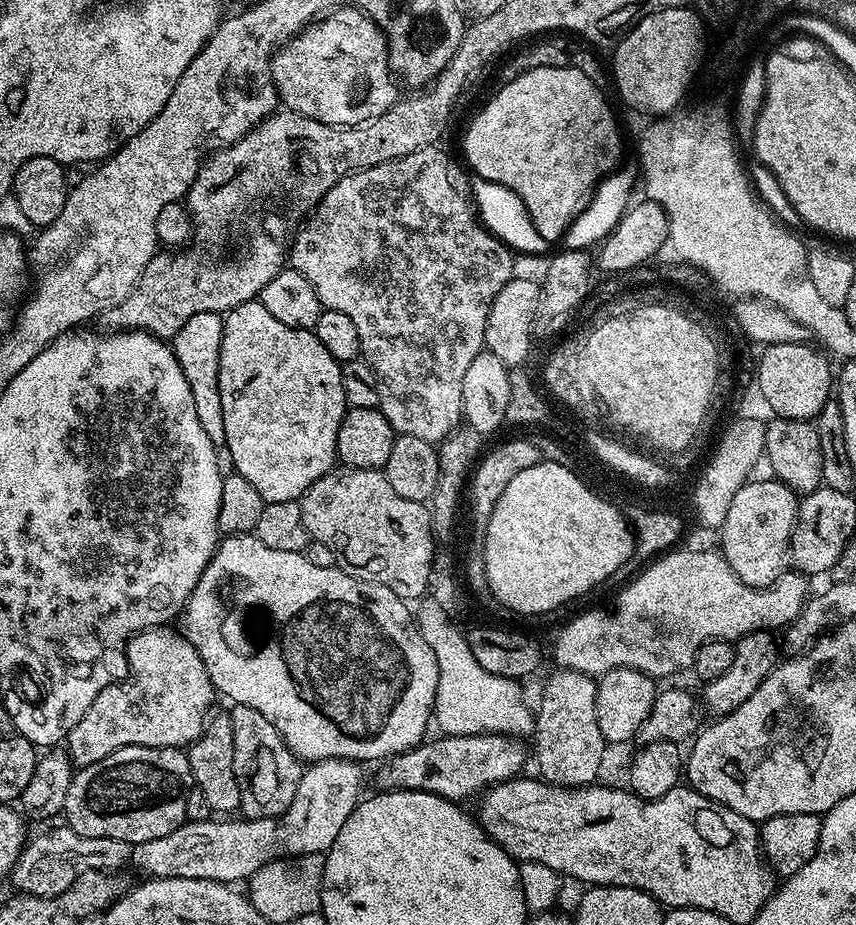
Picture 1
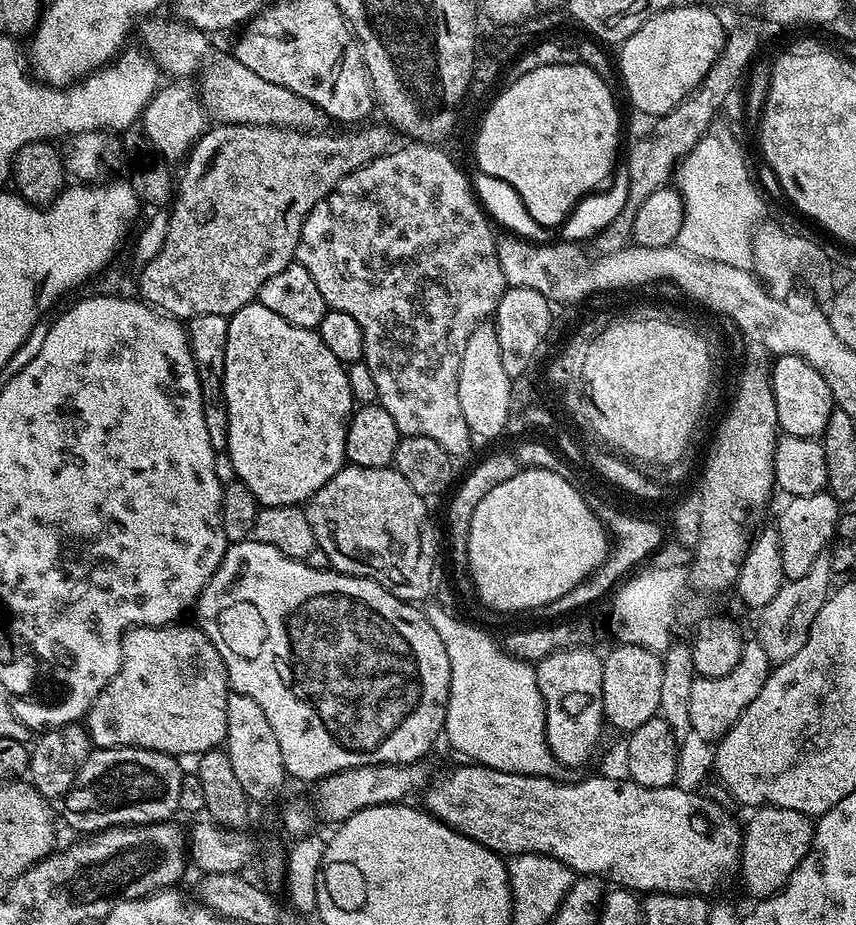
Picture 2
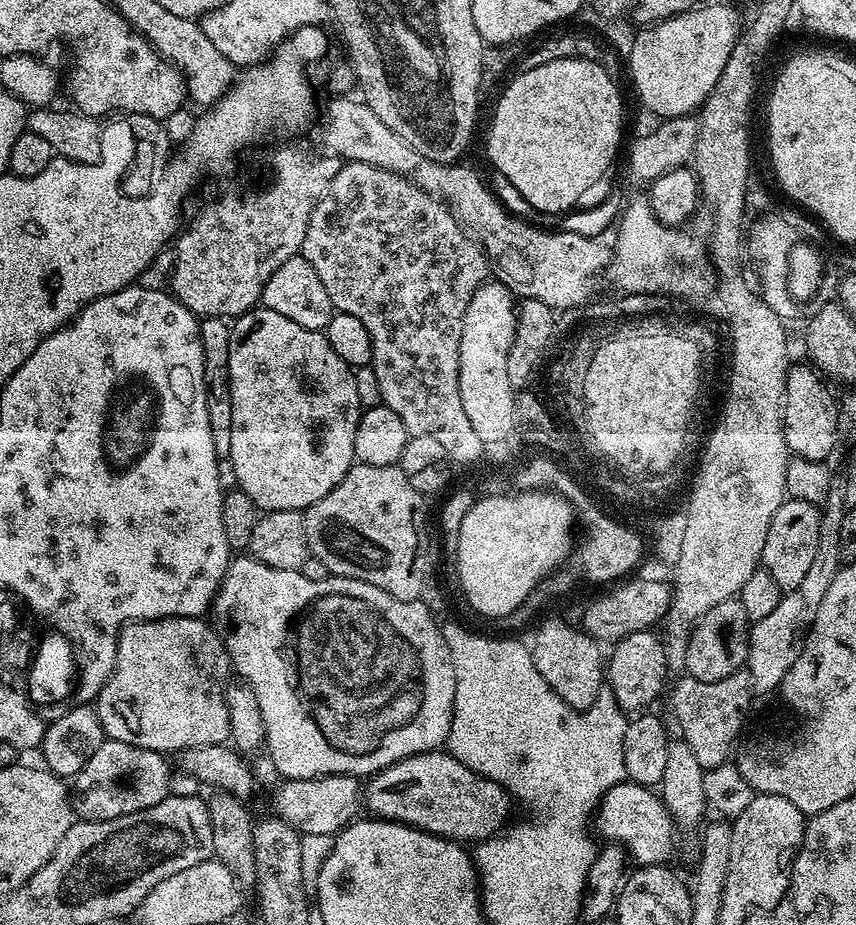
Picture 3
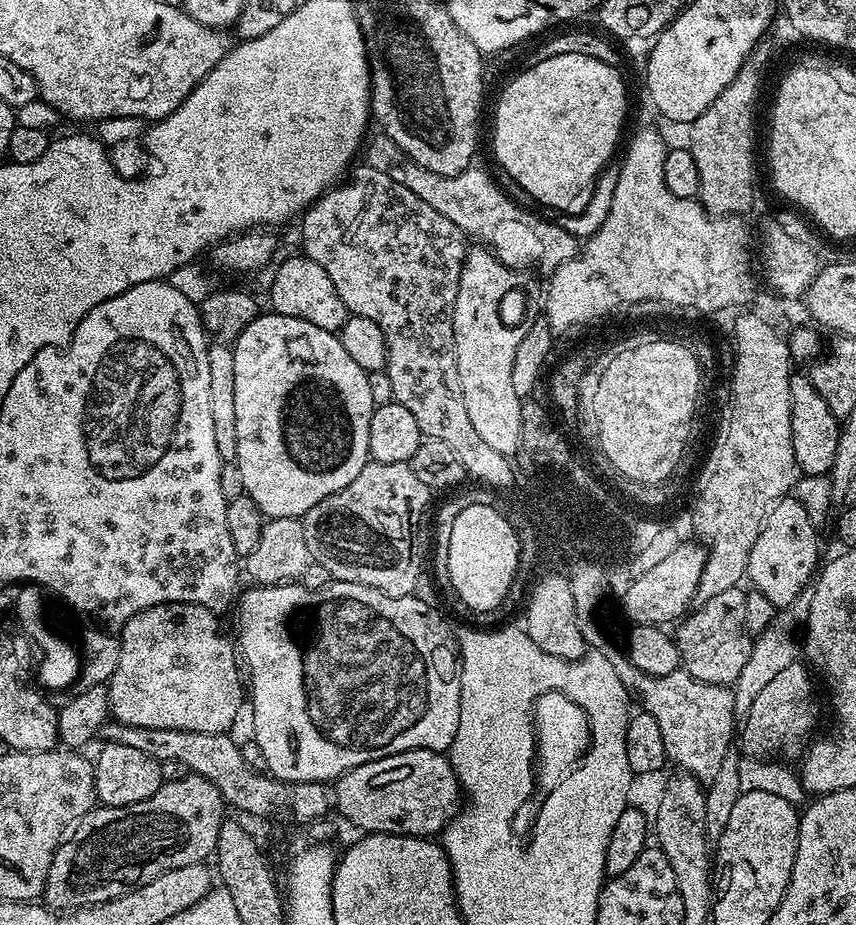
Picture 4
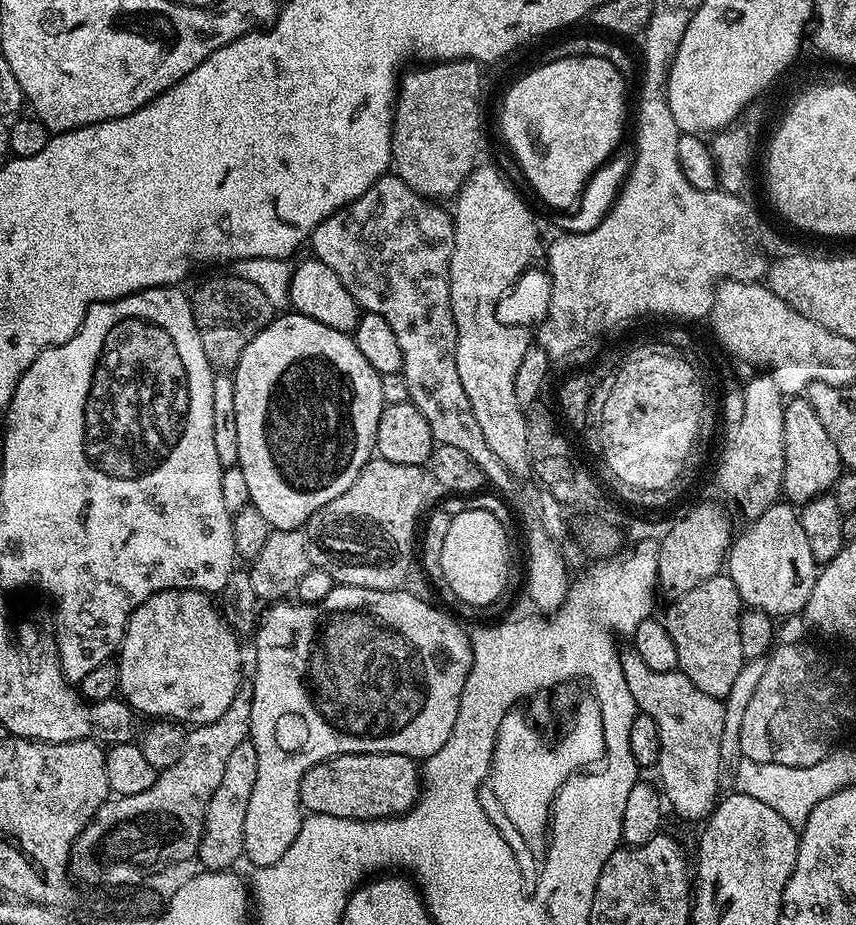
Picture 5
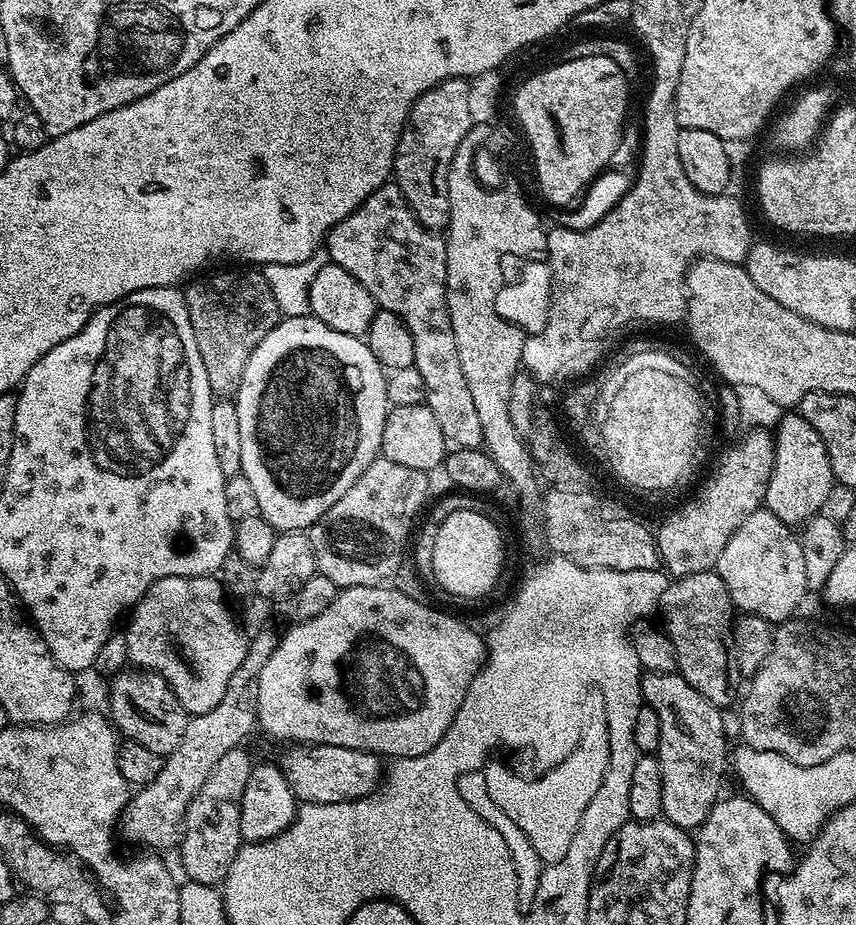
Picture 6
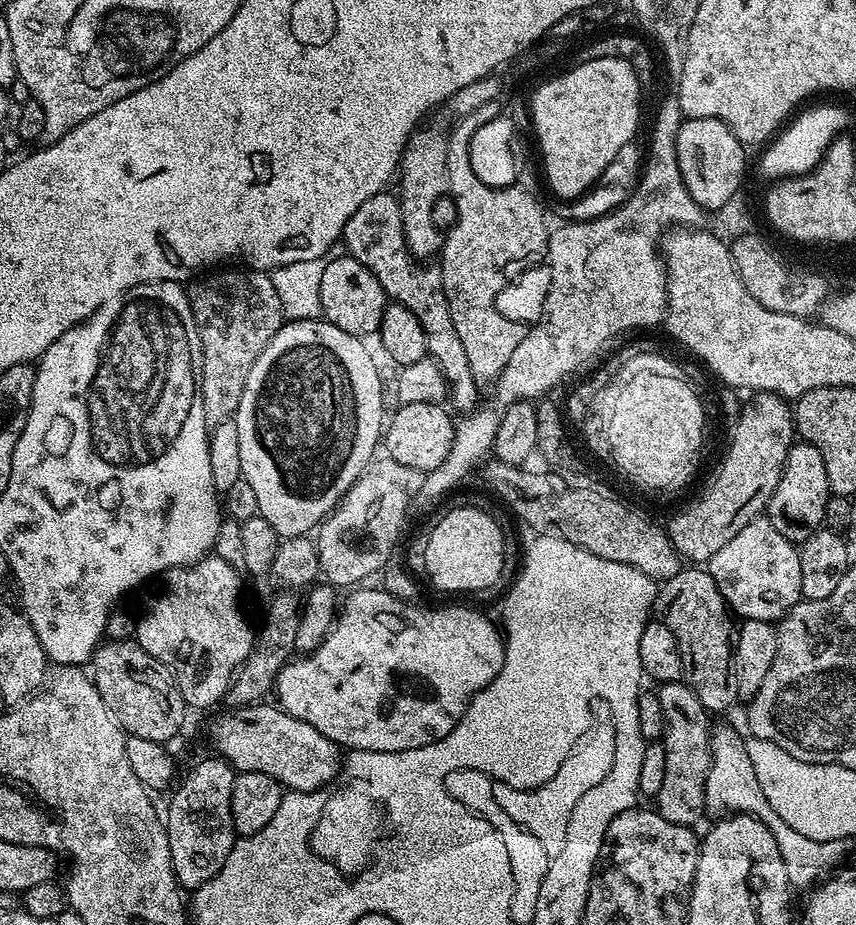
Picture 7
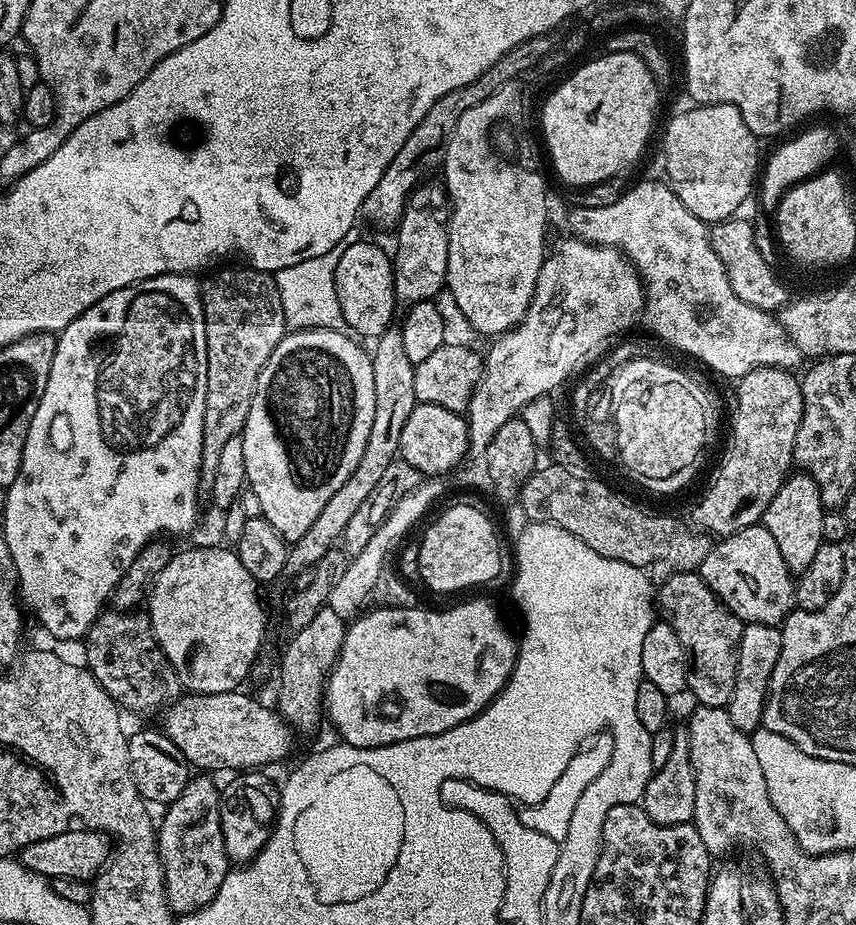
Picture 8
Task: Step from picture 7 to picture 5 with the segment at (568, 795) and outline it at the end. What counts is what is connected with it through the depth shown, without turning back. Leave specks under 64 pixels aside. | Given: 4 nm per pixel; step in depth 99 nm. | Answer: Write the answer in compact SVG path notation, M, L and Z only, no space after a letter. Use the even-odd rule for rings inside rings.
M584 700L584 704L576 708L576 716L572 716L572 724L568 724L568 732L564 732L561 738L546 739L536 732L528 732L528 738L525 738L520 716L508 716L508 720L504 720L504 728L500 728L500 736L492 751L492 769L486 780L494 794L498 794L498 803L506 818L510 818L510 823L518 829L518 834L522 834L526 846L530 846L532 857L540 860L547 855L548 818L552 815L555 798L562 785L572 778L573 772L584 766L597 765L604 752L602 714L596 700Z

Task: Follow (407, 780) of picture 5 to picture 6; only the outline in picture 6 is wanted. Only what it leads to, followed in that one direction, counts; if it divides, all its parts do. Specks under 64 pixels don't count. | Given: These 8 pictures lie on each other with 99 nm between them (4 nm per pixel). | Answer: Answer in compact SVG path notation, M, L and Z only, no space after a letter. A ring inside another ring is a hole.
M302 744L287 750L289 752L282 759L282 774L300 804L337 804L359 800L375 792L381 783L382 760L375 752L329 744Z

